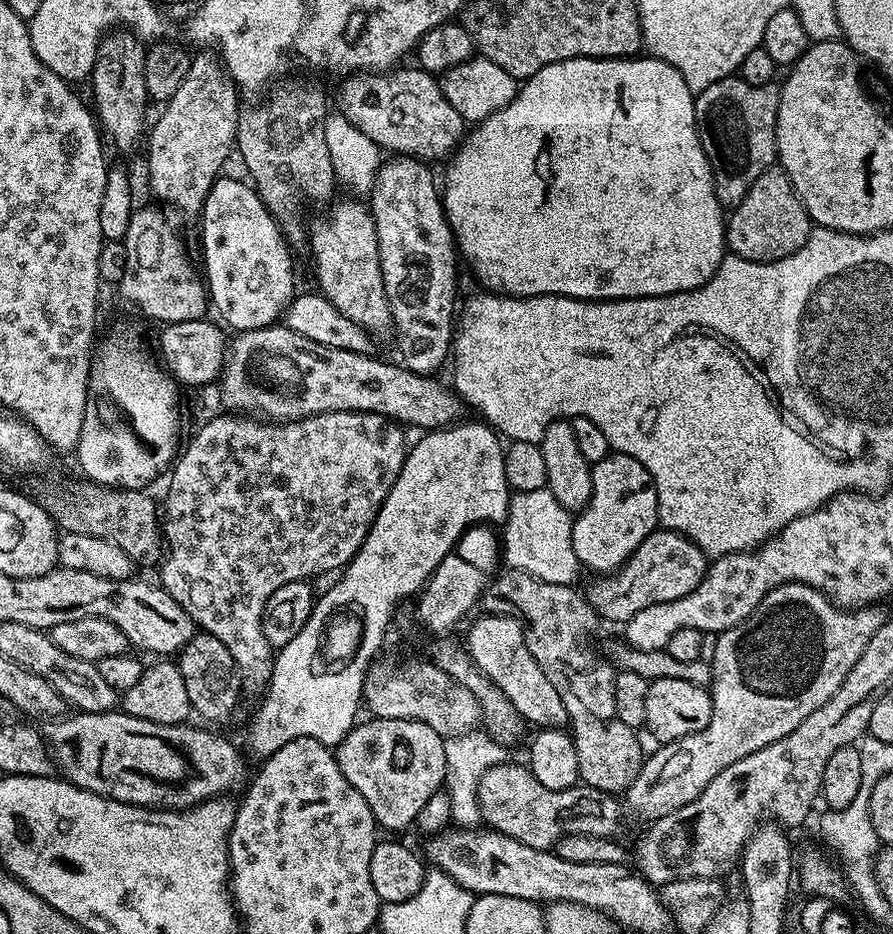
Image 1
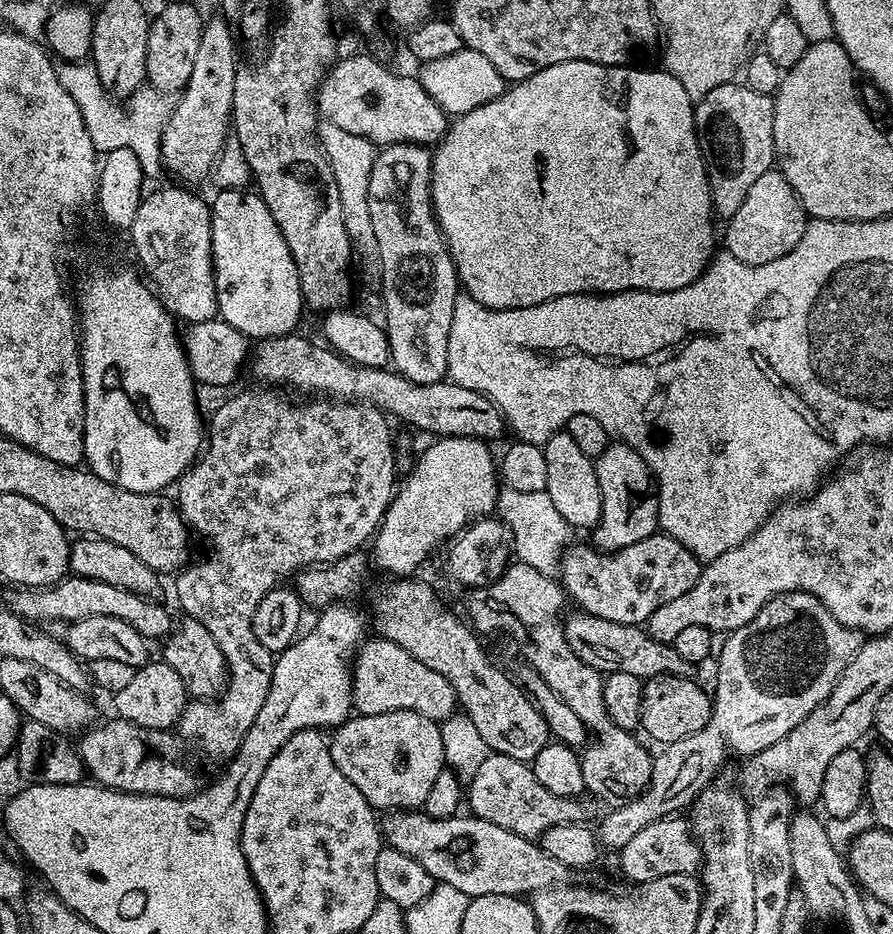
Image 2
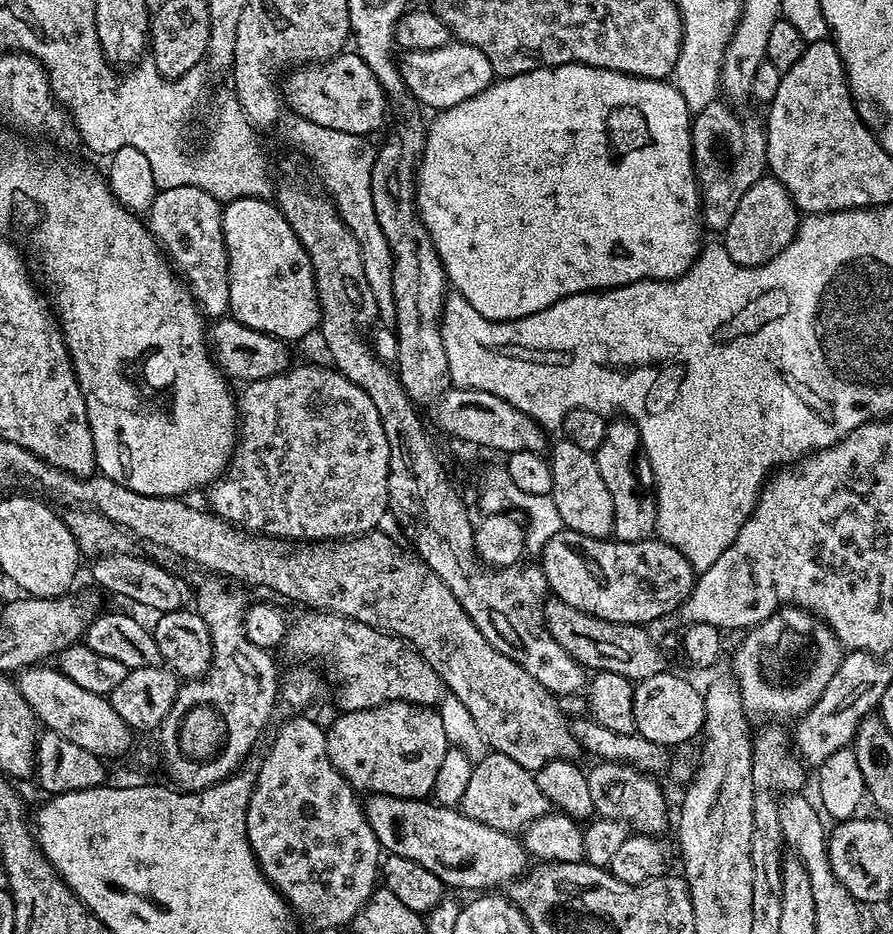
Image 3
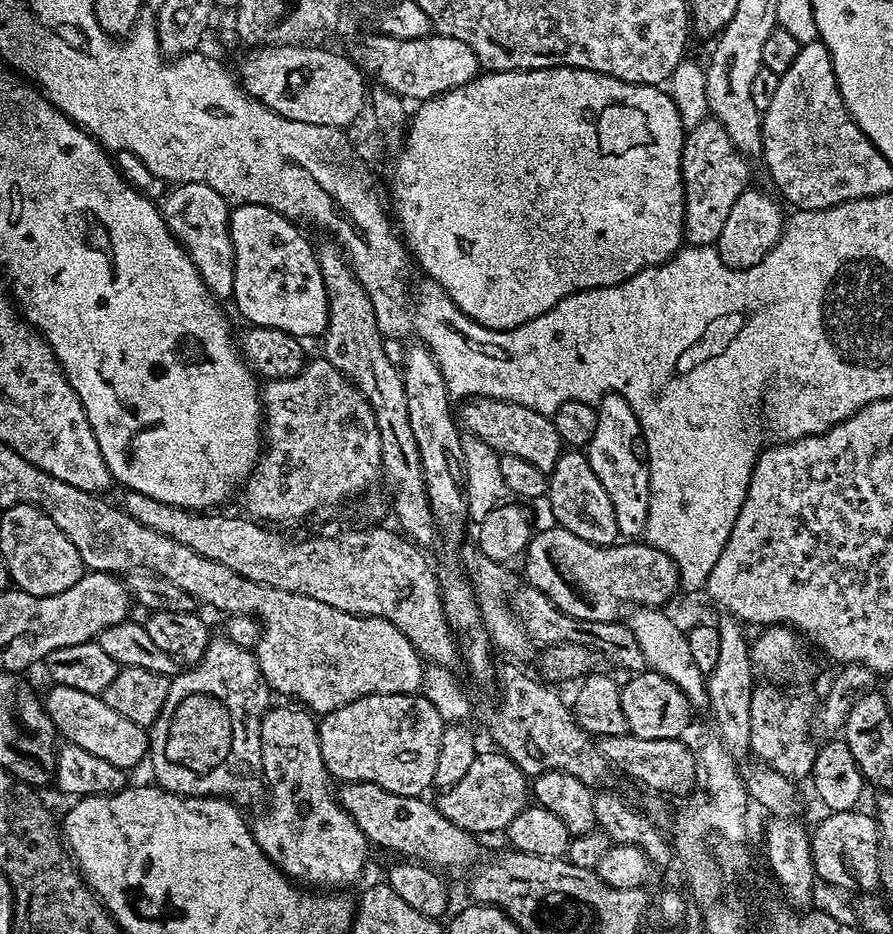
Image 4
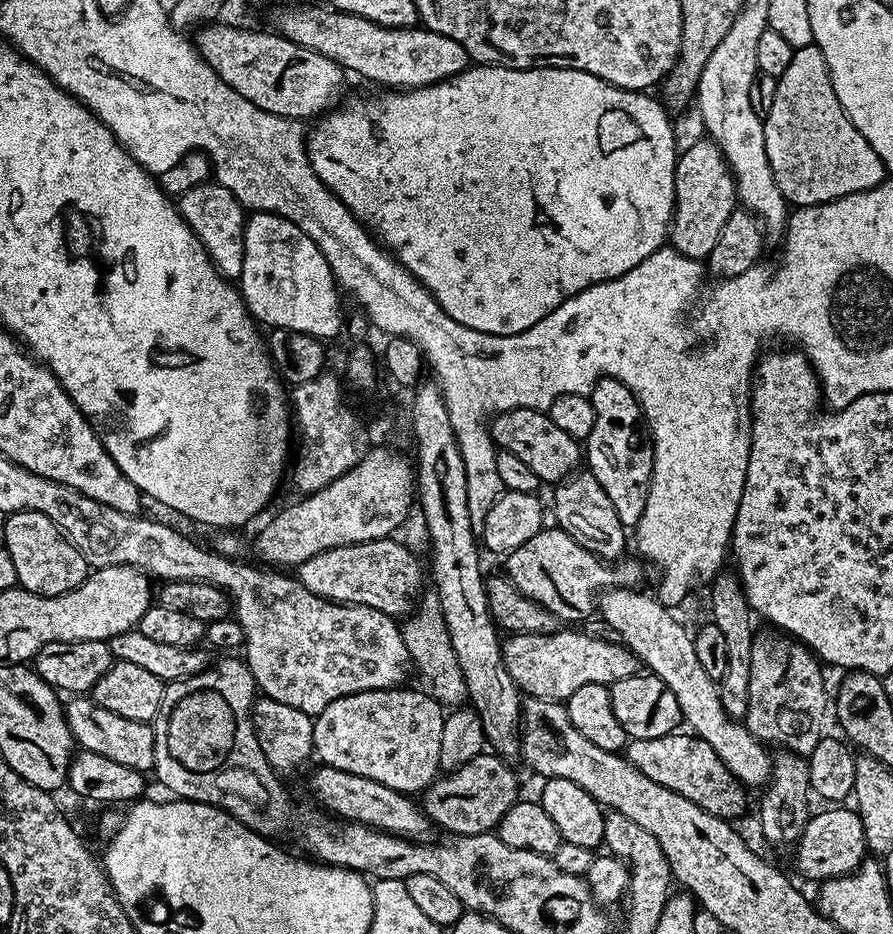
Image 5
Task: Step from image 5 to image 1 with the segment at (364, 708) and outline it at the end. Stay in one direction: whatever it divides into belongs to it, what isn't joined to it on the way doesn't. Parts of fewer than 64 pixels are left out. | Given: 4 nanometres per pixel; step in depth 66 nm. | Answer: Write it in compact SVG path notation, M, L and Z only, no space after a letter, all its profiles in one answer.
M375 718L361 719L348 731L346 738L337 744L334 751L336 761L346 774L346 782L366 798L370 810L374 814L377 825L381 829L389 828L389 833L400 834L403 828L412 828L416 822L418 810L430 802L435 792L445 787L444 775L446 774L446 750L444 749L445 737L436 733L433 728L426 726L426 722L407 720L406 718Z

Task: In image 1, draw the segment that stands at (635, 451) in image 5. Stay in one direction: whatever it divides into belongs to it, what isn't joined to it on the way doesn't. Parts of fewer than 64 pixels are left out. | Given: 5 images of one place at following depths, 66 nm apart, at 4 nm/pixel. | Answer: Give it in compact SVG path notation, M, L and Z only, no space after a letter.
M612 452L602 462L592 465L592 497L580 512L575 513L572 521L572 541L574 554L580 559L581 565L592 574L612 574L638 550L638 546L652 532L657 531L658 498L652 475L634 458L621 452Z

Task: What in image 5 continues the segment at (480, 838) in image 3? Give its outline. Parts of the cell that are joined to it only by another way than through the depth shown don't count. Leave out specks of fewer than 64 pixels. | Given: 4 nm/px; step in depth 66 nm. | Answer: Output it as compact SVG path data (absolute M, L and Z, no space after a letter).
M327 766L317 767L317 772L312 776L312 788L316 791L319 802L324 806L323 811L333 817L349 820L355 824L365 824L371 828L378 828L381 832L389 832L395 836L407 836L409 838L424 838L430 829L428 815L423 807L416 804L411 795L390 790L390 786L382 786L382 782L374 782L374 778L362 778L362 774L350 774L346 770L338 770Z

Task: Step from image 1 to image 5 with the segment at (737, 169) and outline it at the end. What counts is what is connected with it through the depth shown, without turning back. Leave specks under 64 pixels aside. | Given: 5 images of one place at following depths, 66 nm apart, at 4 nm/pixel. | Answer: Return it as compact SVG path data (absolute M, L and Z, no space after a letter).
M711 138L694 142L676 158L676 206L672 209L670 244L686 258L704 262L711 256L732 212L737 211L736 180L719 145Z

